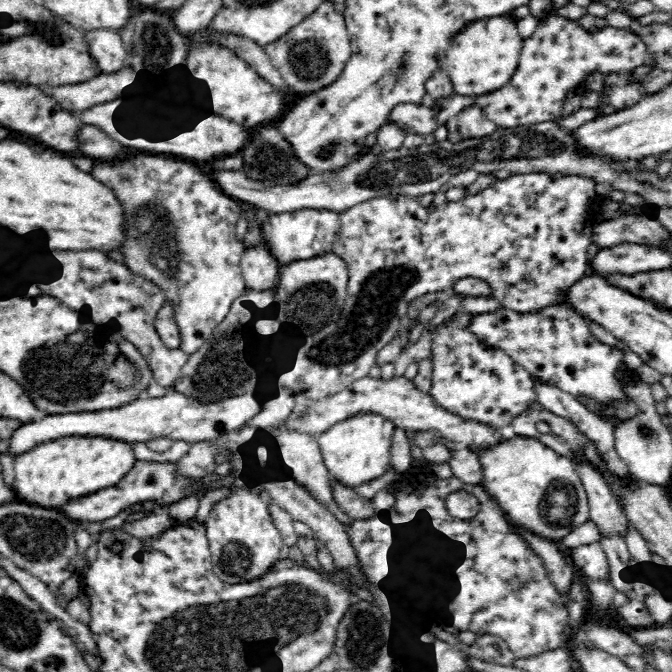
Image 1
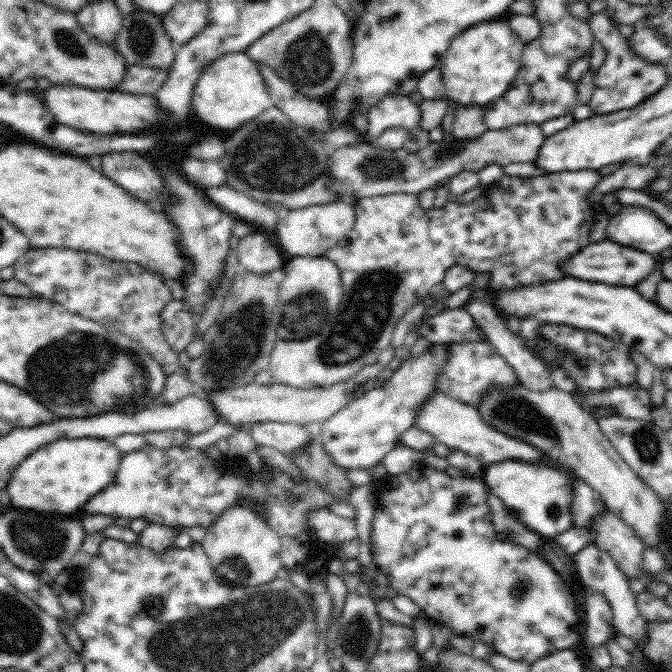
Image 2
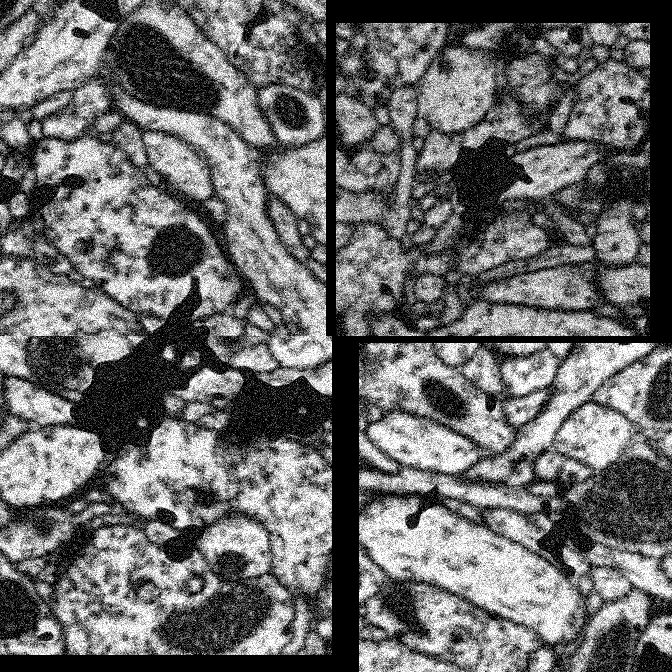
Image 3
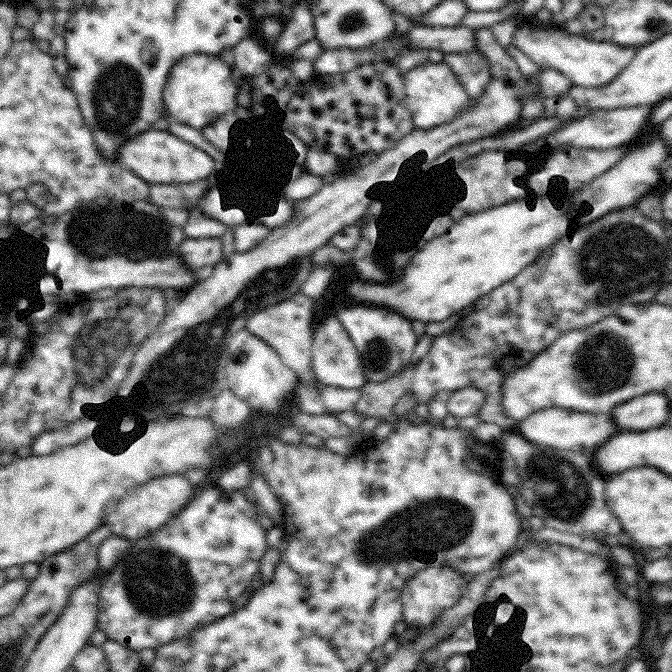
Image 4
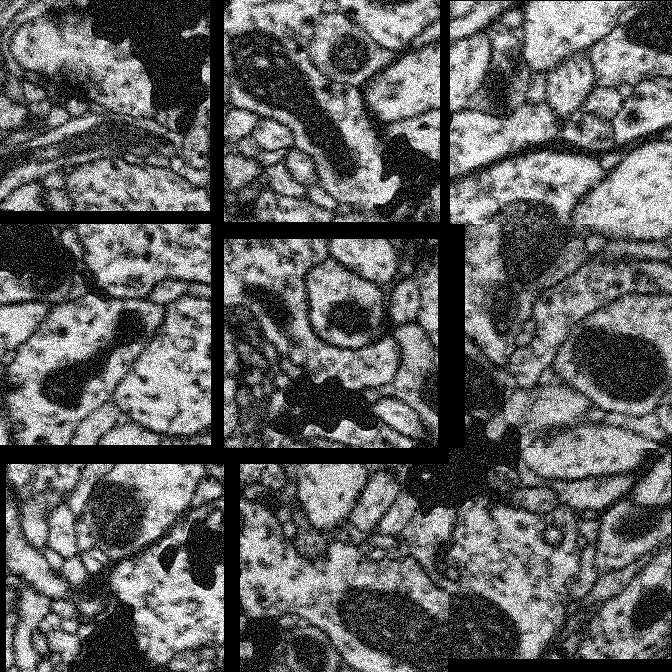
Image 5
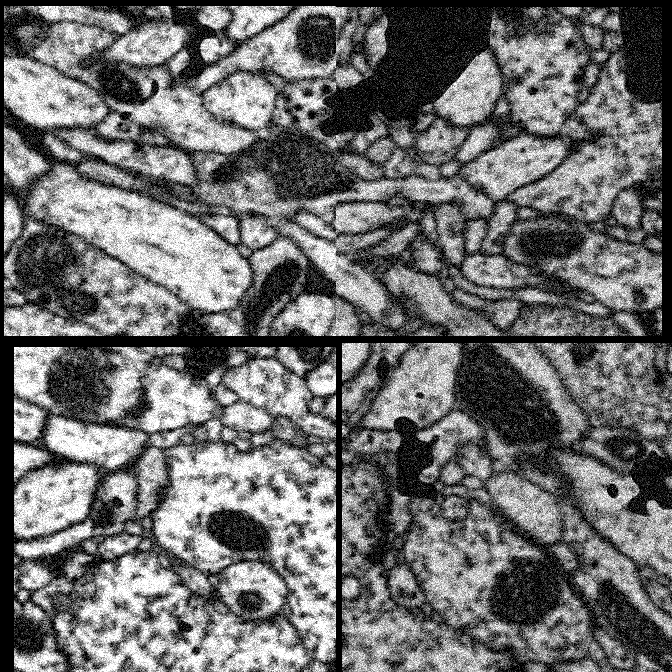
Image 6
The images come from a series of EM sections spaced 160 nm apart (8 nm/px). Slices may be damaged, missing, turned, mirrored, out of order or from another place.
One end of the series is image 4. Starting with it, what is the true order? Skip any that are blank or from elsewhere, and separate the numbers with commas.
4, 6, 3, 2, 1, 5

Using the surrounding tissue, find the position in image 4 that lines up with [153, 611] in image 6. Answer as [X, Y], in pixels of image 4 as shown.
[531, 601]

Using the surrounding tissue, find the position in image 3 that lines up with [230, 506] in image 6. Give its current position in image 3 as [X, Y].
[212, 479]

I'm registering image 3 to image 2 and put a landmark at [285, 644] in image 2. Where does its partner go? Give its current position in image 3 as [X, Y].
[280, 627]

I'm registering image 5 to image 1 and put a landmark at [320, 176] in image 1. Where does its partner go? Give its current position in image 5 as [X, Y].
[342, 173]

